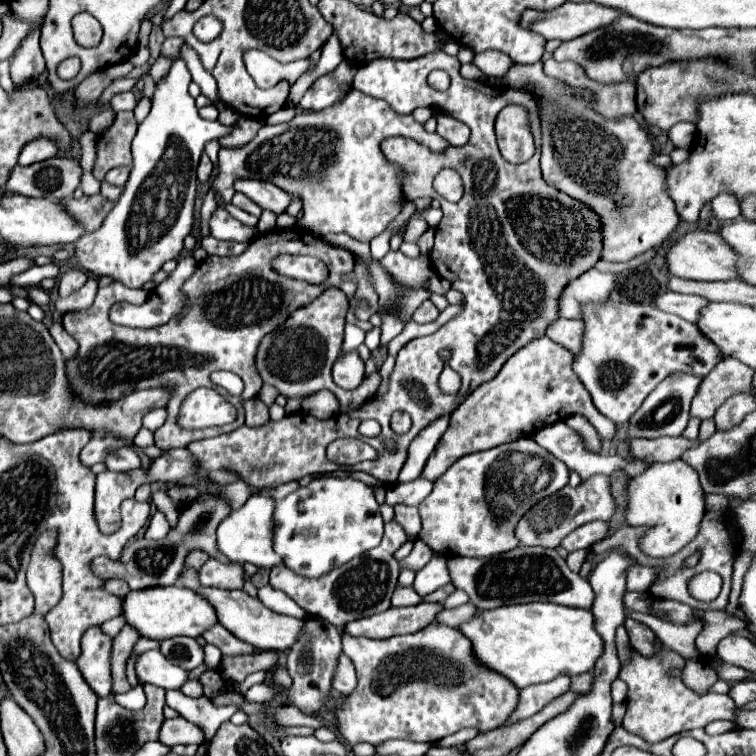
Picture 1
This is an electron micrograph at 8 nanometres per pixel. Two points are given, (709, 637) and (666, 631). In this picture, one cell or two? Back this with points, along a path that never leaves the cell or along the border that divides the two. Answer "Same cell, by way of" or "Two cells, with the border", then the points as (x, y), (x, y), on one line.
Two cells, with the border (695, 619), (703, 622), (702, 631), (695, 641), (702, 658)

